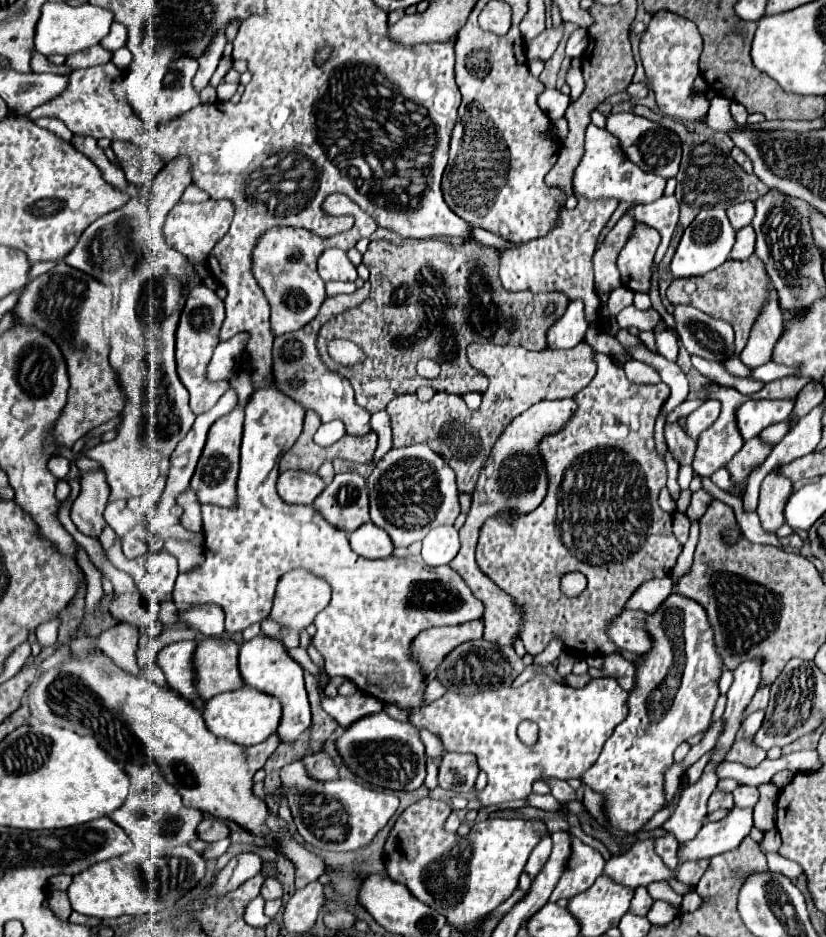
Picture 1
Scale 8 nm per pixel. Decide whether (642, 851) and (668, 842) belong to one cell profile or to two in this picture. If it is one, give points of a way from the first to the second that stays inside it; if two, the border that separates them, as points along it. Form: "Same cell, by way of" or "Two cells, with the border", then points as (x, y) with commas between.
Two cells, with the border (655, 839), (655, 851), (657, 852), (658, 856), (660, 856), (664, 864), (670, 870), (677, 870)

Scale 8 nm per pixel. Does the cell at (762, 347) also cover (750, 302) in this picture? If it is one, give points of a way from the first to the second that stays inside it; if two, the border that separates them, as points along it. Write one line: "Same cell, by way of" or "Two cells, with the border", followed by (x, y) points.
Two cells, with the border (739, 354), (745, 349), (750, 331), (752, 331), (758, 315), (761, 315), (762, 307), (765, 307), (765, 304), (769, 301), (771, 288)

